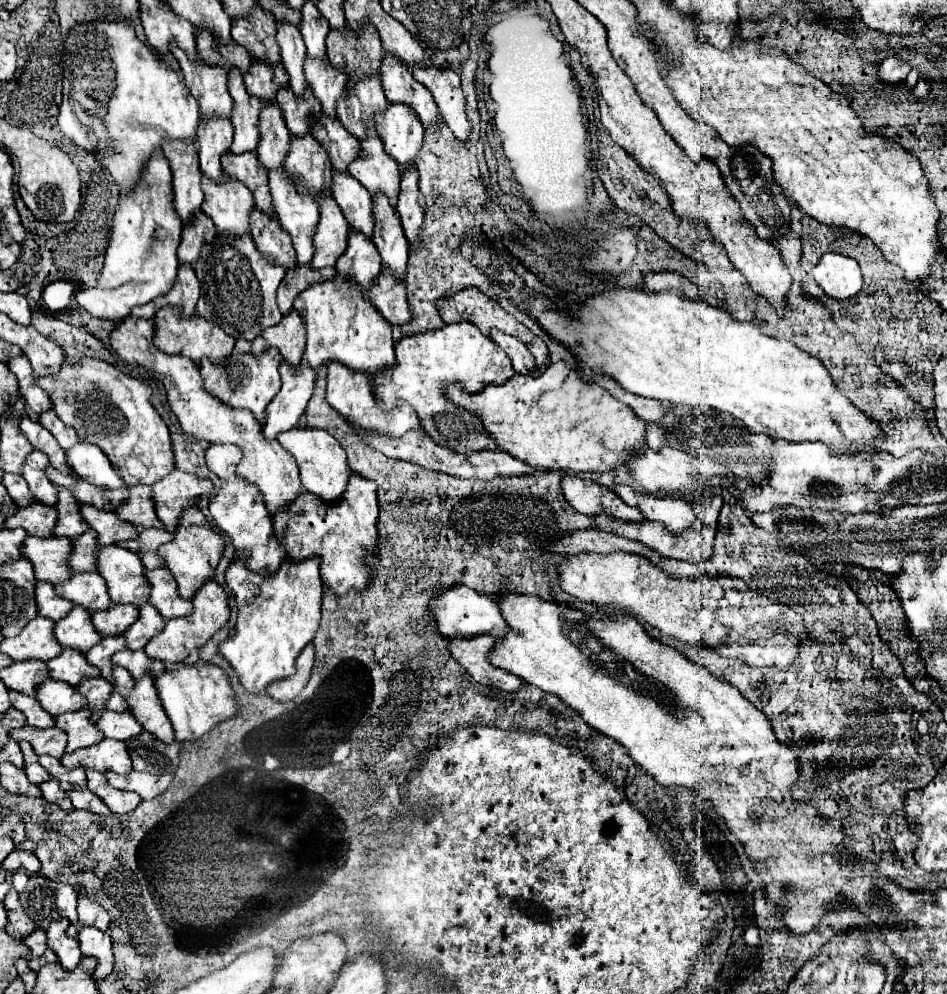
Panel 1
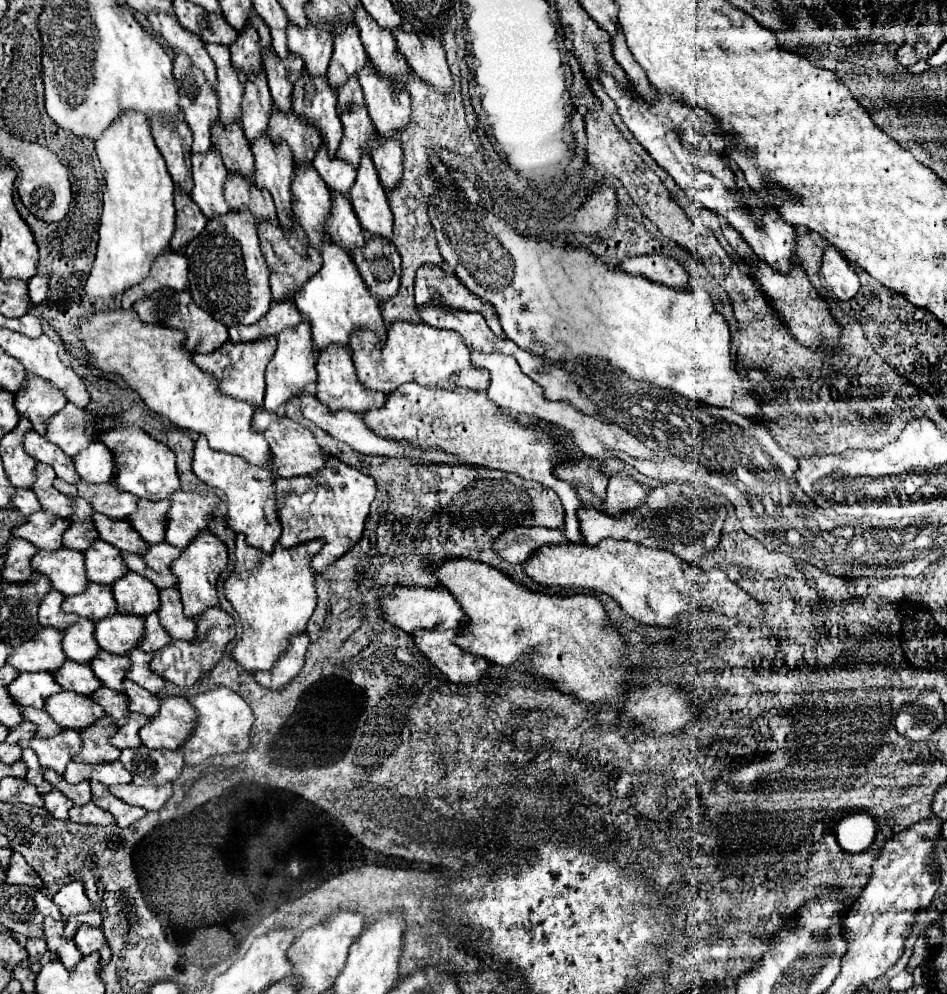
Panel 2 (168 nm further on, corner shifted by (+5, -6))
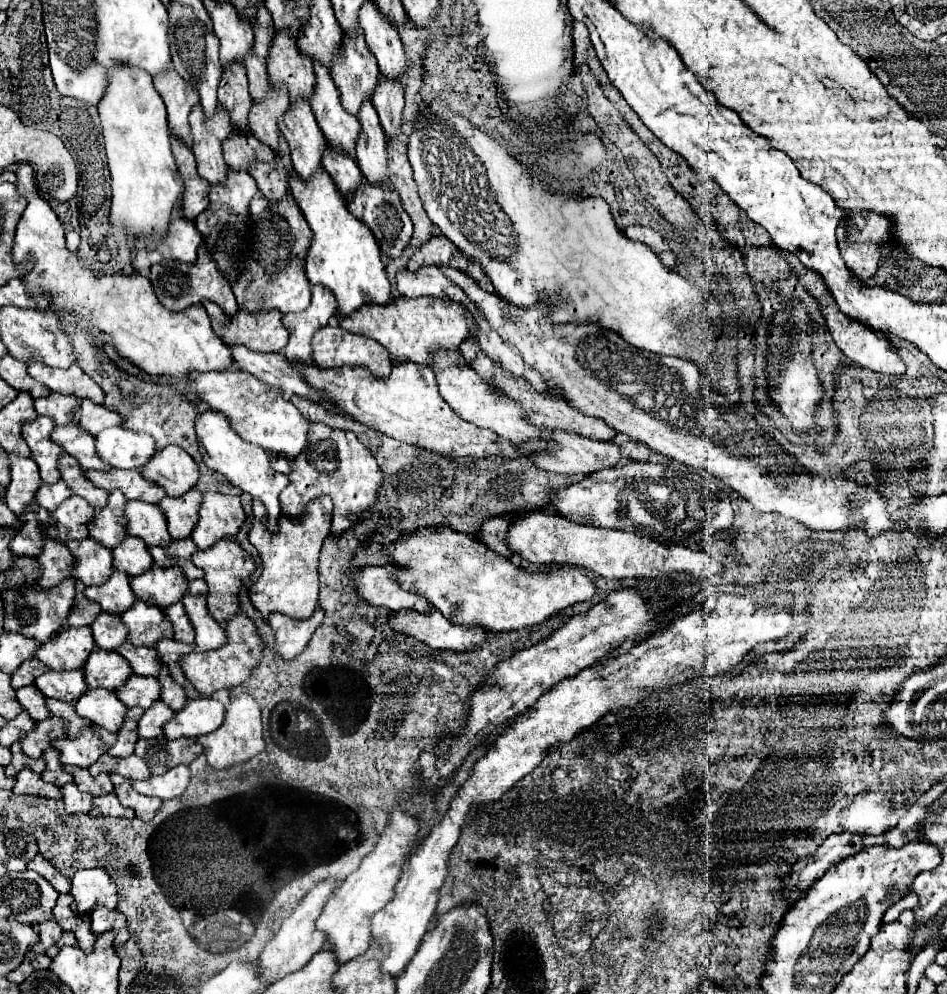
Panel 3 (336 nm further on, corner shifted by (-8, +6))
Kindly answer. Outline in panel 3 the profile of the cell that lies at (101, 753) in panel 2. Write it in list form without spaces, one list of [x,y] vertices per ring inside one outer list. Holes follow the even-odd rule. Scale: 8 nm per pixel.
[[[129,708],[127,712],[127,718],[125,718],[125,724],[123,728],[119,730],[117,734],[117,744],[113,748],[107,750],[109,756],[117,756],[117,758],[125,758],[129,754],[133,754],[135,750],[135,742],[139,740],[139,734],[137,734],[137,722],[139,718],[145,714],[143,708]]]

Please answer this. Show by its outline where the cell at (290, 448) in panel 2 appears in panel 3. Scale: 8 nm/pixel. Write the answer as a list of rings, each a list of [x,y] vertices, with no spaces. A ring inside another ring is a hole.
[[[213,370],[213,372],[191,372],[191,380],[197,386],[197,396],[209,404],[211,410],[223,412],[233,430],[247,442],[265,448],[267,452],[281,456],[297,456],[307,444],[309,422],[303,414],[283,398],[281,390],[269,388],[255,380],[255,376],[241,370]]]

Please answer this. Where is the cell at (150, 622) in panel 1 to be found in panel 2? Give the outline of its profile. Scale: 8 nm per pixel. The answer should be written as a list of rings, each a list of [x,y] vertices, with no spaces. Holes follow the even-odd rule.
[[[156,612],[148,614],[148,616],[146,616],[146,632],[144,632],[144,638],[140,640],[138,648],[144,650],[144,652],[156,652],[158,648],[166,646],[170,640],[172,640],[172,638],[170,638],[168,632],[160,626]]]

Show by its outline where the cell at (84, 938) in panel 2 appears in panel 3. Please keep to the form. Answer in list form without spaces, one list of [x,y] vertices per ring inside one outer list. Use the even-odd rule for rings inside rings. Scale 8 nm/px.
[[[97,906],[91,912],[91,930],[93,934],[103,934],[107,930],[117,930],[115,936],[115,948],[123,946],[129,940],[129,930],[127,930],[127,920],[121,916],[119,910],[109,910],[105,906]]]

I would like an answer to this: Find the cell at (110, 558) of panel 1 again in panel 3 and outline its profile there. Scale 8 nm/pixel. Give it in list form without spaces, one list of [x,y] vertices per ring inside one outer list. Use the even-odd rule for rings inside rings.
[[[151,568],[149,572],[131,578],[131,588],[135,596],[143,602],[167,608],[185,596],[185,576],[181,576],[181,568]]]

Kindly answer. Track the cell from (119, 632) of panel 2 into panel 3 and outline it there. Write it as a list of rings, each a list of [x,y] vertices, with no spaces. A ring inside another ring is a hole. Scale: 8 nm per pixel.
[[[137,600],[135,606],[121,616],[121,620],[129,628],[129,642],[133,646],[155,646],[159,640],[173,636],[173,628],[165,612],[141,600]]]

